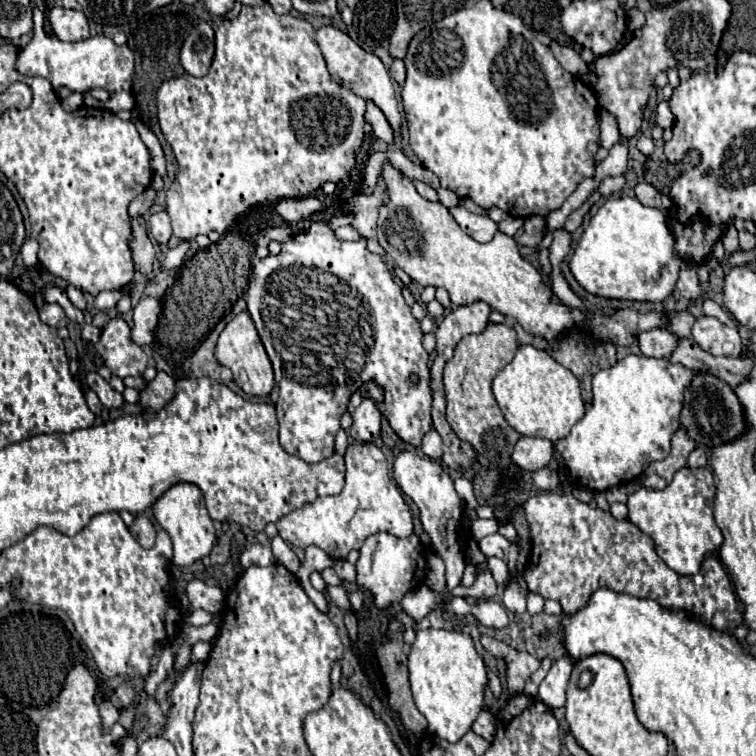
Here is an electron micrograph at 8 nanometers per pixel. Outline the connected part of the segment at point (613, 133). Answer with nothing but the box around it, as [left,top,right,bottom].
[600,111,620,149]

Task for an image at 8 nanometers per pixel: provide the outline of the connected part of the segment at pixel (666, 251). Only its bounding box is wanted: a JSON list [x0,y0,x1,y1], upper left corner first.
[570,197,682,303]

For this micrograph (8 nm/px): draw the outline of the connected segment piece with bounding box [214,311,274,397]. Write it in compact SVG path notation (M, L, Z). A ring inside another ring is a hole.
M246 311L238 313L228 325L226 329L220 333L220 339L216 343L216 351L214 351L214 357L218 359L220 365L228 367L232 373L234 373L234 381L238 383L238 387L248 393L248 395L258 395L258 397L264 397L272 391L274 387L274 373L272 373L272 363L264 351L264 345L256 333L256 327L250 319L250 315ZM240 369L244 369L246 373L246 381L240 379Z

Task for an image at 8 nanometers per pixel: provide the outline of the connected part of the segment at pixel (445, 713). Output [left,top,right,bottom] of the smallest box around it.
[408,629,488,743]

